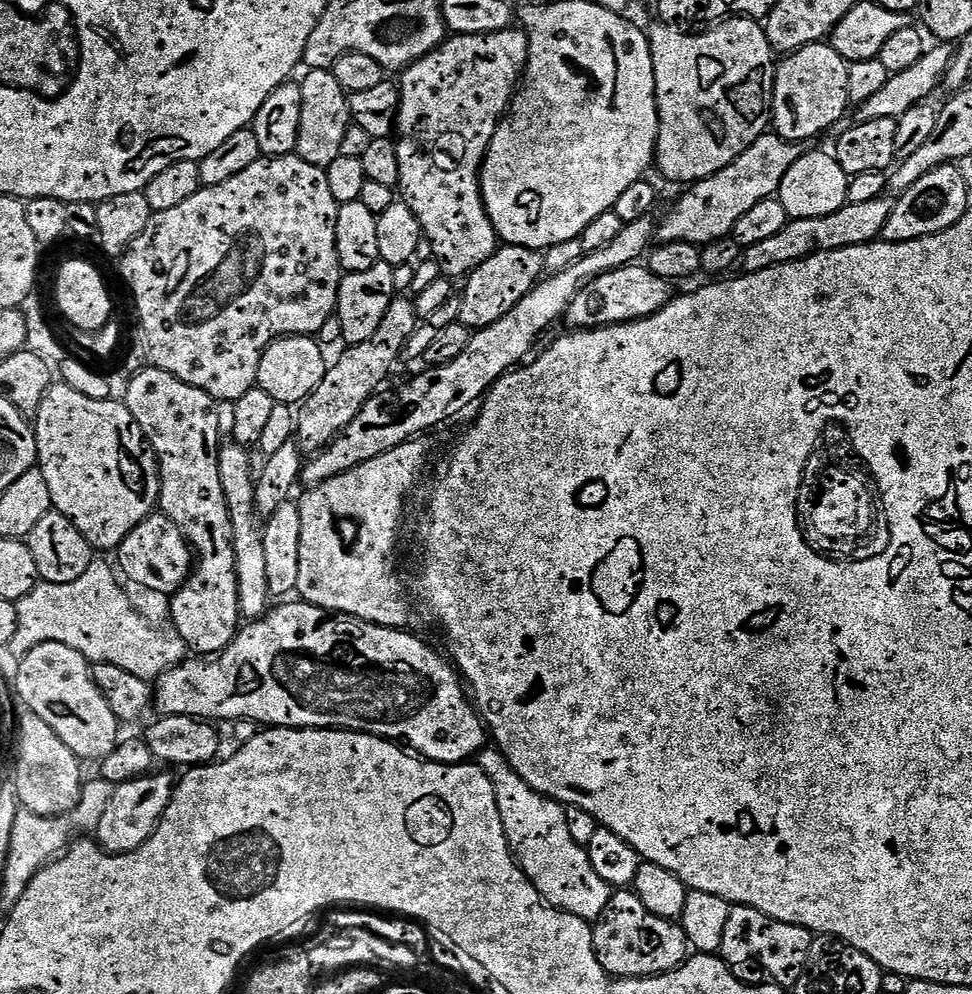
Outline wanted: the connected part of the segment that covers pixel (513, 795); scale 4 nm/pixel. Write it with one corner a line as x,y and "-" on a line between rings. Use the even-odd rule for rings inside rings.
495,747
485,748
478,764
494,786
496,805
512,855
524,876
538,890
541,900
557,912
569,912
595,922
602,910
606,910
613,889
594,872
585,845
572,837
565,805
534,791

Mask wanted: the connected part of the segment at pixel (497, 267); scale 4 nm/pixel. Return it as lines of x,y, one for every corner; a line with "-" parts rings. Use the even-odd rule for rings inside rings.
497,247
489,263
468,273
468,285
465,286
464,292
459,293
459,323
468,320
466,327
470,330
485,328
498,322
498,318
502,318
510,310
514,310
514,306
518,306
518,302
522,302
522,298
526,298
526,294
530,294
532,287
545,275
544,260
540,256
543,255
535,248

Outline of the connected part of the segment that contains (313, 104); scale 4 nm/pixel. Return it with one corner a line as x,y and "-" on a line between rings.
313,68
303,73
304,80
299,81
302,94
302,118
298,126
298,142
295,155
301,156
306,162
314,166
327,169
330,162
340,157
344,131
350,123
349,97
344,87
334,78
334,74
327,68

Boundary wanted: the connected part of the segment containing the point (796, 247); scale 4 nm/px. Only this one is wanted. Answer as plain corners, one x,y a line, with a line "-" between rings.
883,196
870,202
846,204
834,214
822,218
791,220
773,238
756,243
745,249
742,256
743,269
749,272
772,268
774,265
789,264
792,261
804,260
816,251
833,252
836,249
849,248
877,241
884,231
885,224
893,212
895,199

